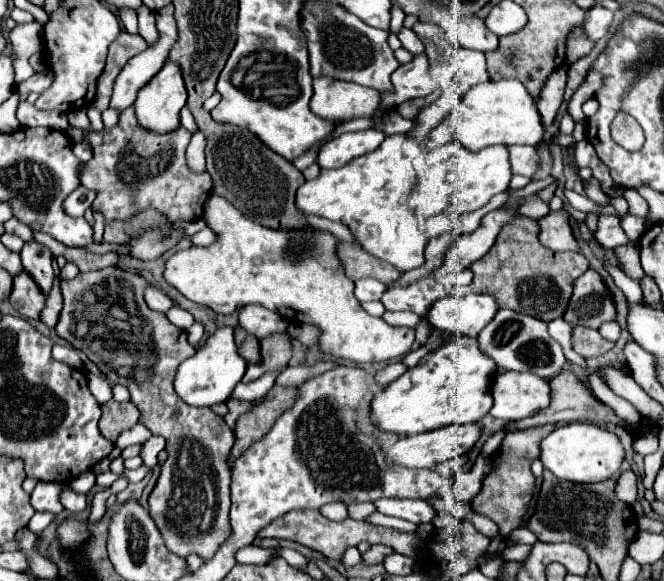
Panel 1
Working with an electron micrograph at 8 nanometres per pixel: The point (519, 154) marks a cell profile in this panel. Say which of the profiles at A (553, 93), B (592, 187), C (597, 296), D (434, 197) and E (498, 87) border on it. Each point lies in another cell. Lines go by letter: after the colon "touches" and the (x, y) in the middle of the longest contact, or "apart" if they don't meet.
A: apart
B: apart
C: apart
D: touches (509, 161)
E: touches (524, 144)

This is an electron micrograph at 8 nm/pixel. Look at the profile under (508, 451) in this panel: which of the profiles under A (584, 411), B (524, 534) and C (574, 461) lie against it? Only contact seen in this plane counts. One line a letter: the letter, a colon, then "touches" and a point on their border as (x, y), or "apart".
A: touches (531, 427)
B: touches (510, 534)
C: touches (543, 439)

